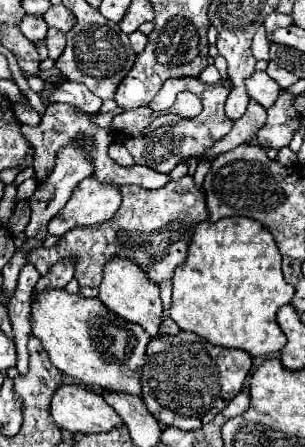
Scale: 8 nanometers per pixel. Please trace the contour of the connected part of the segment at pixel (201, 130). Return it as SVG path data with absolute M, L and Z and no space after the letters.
M181 77L181 79L165 81L163 87L187 89L187 91L195 93L203 103L203 111L199 113L199 117L183 119L177 125L163 125L163 127L151 131L151 133L147 133L143 139L127 139L125 147L133 155L137 165L147 165L147 167L151 167L153 171L159 171L159 173L169 173L183 159L205 155L213 147L215 141L223 139L231 131L233 121L225 115L225 99L229 95L231 83L229 81L219 81L215 85L207 85L207 83L201 83L195 77Z

